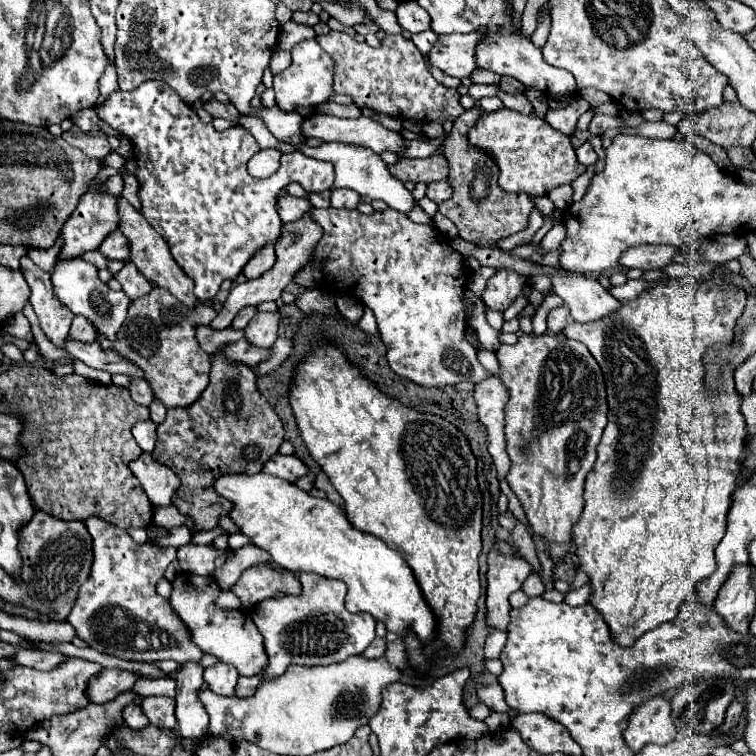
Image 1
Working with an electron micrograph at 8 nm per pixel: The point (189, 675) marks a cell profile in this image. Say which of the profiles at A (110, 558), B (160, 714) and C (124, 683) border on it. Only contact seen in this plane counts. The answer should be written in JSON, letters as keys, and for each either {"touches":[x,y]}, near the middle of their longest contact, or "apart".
{"A":{"touches":[189,661]},"B":{"touches":[175,715]},"C":"apart"}

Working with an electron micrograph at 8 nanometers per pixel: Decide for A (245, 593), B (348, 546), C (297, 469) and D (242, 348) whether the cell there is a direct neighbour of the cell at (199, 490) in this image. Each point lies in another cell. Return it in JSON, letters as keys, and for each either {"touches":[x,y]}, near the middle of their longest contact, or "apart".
{"A":"apart","B":{"touches":[225,497]},"C":{"touches":[268,460]},"D":{"touches":[235,361]}}

